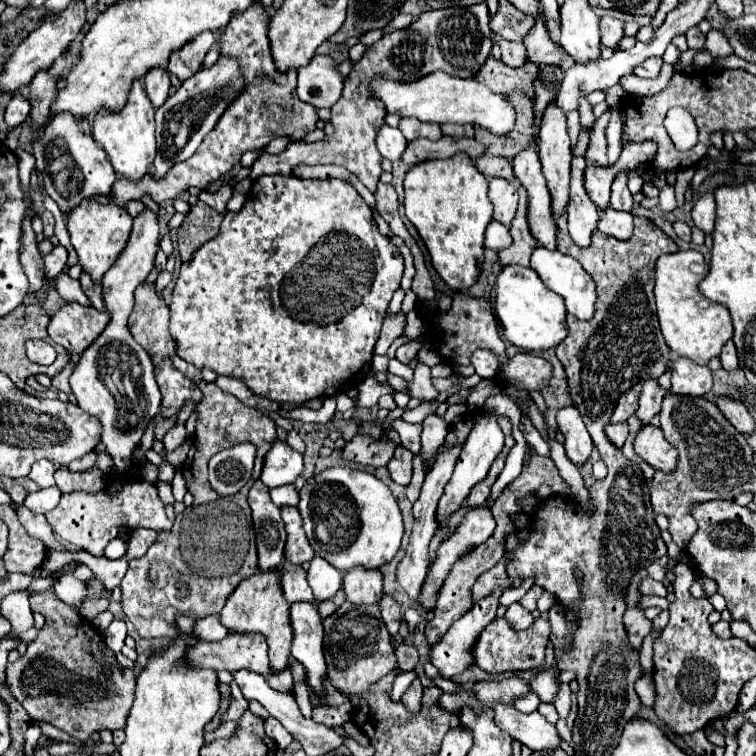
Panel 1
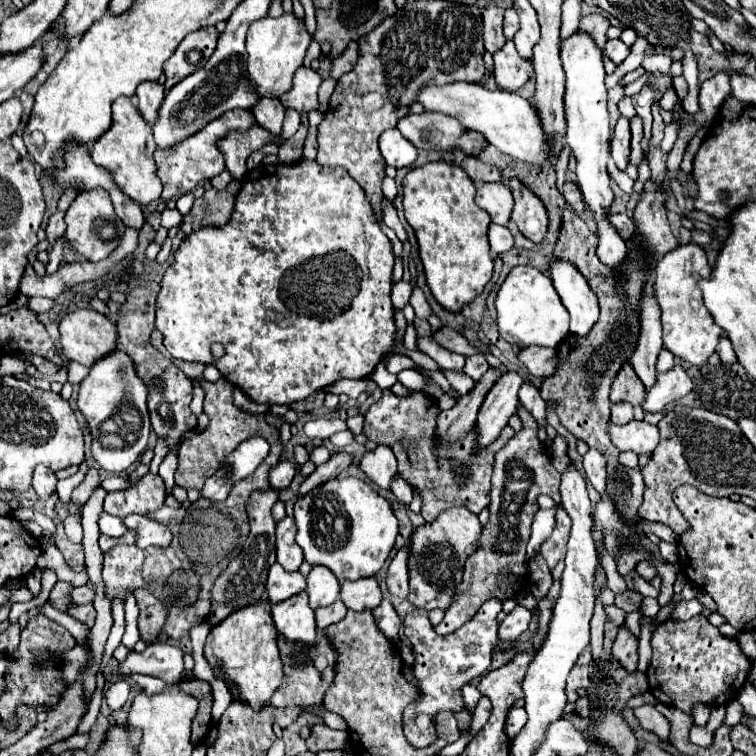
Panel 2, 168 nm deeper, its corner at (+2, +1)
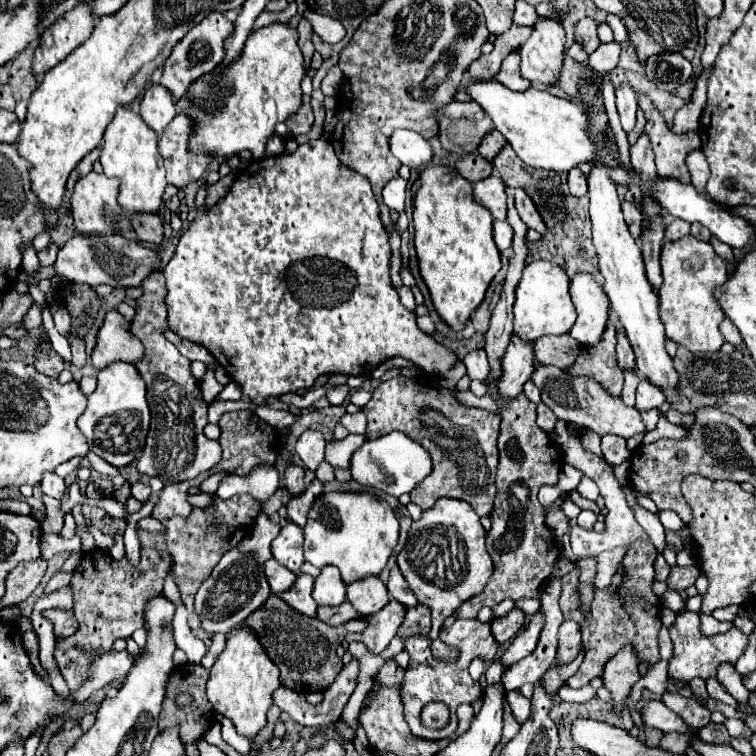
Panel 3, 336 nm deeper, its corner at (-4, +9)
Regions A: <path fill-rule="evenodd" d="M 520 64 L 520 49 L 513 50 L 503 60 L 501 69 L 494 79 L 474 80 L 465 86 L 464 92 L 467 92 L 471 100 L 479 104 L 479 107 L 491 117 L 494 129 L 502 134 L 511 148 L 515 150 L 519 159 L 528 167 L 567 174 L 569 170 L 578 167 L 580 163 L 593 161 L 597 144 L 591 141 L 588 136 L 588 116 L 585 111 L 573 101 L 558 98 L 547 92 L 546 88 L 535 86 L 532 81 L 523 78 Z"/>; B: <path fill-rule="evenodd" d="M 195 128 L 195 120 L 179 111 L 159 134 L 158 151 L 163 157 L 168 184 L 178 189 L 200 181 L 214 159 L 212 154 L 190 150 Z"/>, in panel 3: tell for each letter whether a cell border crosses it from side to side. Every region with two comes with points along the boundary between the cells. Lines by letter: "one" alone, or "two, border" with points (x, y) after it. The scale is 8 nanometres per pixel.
A: two, border (493, 79), (516, 91), (522, 91), (533, 84)
B: one

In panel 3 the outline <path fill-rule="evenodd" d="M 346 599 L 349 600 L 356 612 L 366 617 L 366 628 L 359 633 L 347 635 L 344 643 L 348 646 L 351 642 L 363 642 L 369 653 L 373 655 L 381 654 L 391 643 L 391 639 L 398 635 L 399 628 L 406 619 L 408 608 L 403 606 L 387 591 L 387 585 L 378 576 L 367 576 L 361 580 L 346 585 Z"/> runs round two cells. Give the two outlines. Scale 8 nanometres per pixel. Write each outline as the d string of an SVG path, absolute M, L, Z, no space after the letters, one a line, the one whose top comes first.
M367 576L346 585L346 599L356 612L366 617L379 612L389 603L390 595L387 585L378 576Z
M393 597L379 612L366 616L366 628L359 633L347 635L344 643L348 646L351 642L363 642L369 653L381 654L391 643L391 639L398 635L399 628L406 619L408 608L403 606Z

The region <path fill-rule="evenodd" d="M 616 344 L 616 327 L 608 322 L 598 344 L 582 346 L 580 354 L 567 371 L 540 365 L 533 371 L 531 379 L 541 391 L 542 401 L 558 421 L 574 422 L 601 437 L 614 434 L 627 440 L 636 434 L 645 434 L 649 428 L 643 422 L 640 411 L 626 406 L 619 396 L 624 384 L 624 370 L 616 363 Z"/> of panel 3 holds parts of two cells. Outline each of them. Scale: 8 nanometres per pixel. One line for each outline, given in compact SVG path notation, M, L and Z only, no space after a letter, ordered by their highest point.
M608 322L598 344L580 348L580 354L567 370L567 374L588 377L601 384L610 395L621 395L624 370L616 363L616 344L616 327Z
M538 366L531 376L535 386L541 391L541 399L557 416L558 421L574 422L590 429L599 436L614 434L625 440L636 434L645 434L649 428L643 422L640 411L634 407L626 406L620 396L610 395L595 380L588 377L574 377L555 366Z

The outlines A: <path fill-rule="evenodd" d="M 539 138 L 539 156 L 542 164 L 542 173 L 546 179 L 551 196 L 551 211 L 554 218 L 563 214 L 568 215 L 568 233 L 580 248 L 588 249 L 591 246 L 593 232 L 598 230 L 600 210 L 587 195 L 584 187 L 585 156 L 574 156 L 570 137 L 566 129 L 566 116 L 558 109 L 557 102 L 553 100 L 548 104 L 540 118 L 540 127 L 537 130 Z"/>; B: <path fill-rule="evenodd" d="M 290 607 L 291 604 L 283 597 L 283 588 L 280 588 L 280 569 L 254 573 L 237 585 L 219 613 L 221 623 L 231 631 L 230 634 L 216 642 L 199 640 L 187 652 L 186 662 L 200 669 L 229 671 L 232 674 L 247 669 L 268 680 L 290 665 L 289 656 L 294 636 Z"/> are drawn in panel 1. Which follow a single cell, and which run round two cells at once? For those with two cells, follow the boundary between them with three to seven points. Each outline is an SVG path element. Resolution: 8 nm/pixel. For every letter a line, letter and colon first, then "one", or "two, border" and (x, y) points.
A: two, border (573, 155), (570, 160), (569, 199), (565, 209), (566, 213)
B: two, border (231, 631), (259, 632), (266, 640), (270, 668), (274, 674)

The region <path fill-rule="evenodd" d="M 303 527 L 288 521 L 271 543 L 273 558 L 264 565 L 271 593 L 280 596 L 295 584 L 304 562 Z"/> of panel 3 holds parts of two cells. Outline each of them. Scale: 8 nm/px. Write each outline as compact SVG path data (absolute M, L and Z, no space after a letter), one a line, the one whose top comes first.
M289 520L271 543L273 558L298 575L304 562L303 544L303 527Z
M275 558L267 560L264 565L265 575L271 589L271 593L275 596L280 596L282 592L289 590L297 580L297 574L291 572L289 568L279 564Z

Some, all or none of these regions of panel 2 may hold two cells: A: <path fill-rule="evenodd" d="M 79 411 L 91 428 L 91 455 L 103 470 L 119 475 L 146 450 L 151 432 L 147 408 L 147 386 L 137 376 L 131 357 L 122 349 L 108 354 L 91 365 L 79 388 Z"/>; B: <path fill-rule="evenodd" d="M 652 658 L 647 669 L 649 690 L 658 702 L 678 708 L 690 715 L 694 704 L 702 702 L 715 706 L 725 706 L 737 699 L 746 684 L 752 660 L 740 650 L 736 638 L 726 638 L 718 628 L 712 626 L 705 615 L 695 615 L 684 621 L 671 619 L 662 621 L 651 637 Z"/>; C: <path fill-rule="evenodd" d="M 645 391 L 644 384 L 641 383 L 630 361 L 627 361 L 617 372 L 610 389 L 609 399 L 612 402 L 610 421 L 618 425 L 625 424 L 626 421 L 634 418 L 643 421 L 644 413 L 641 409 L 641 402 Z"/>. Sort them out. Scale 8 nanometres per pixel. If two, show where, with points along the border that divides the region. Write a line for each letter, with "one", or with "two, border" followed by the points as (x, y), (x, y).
A: one
B: one
C: two, border (612, 403), (619, 400), (628, 401), (632, 405), (635, 417)

